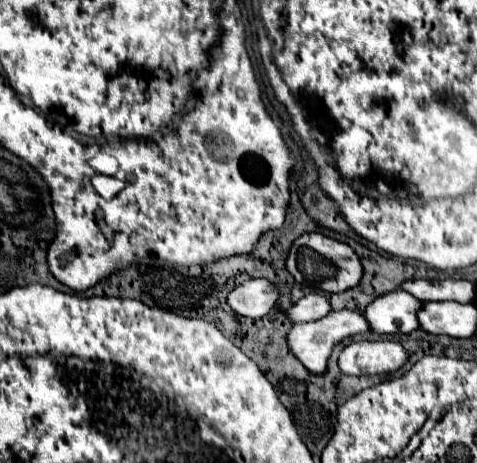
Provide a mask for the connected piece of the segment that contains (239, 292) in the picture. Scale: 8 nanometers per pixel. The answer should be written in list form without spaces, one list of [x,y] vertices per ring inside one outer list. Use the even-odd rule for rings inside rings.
[[[253,279],[233,289],[227,295],[227,305],[241,317],[259,319],[271,311],[277,299],[279,293],[277,289],[273,289],[273,285],[269,285],[269,281]]]

